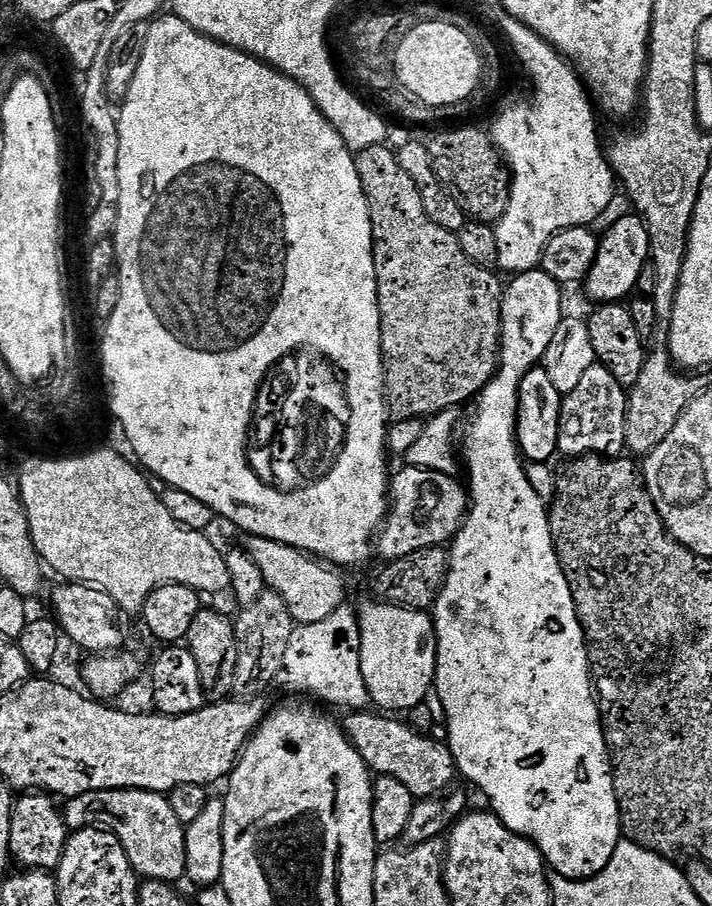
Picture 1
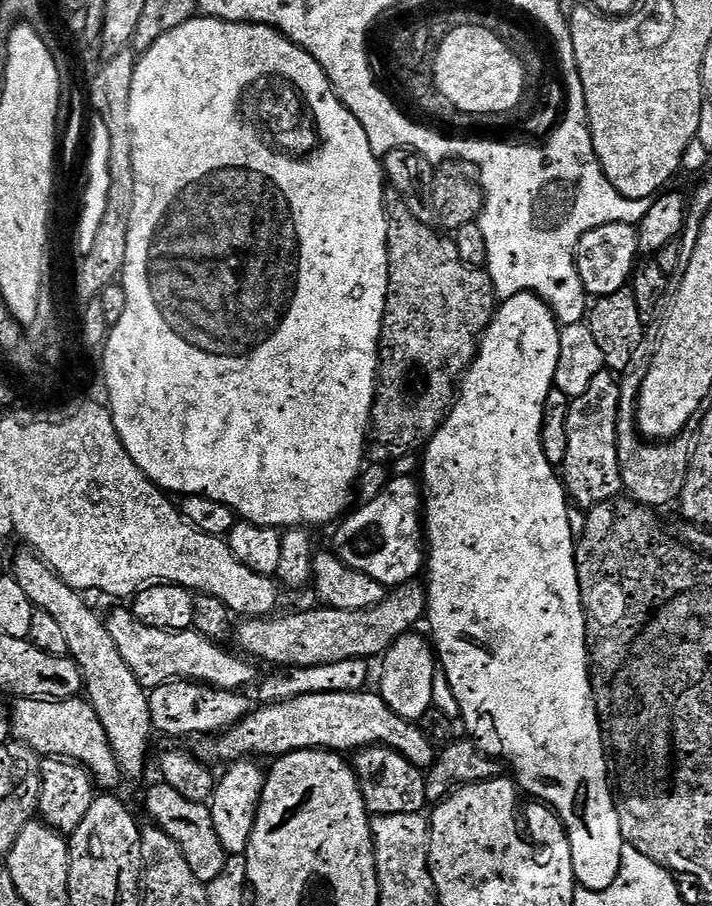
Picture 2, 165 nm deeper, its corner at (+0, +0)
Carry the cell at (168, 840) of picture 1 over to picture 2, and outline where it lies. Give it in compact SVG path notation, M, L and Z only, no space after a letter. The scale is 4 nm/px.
M163 782L157 784L157 788L152 788L148 792L148 816L152 819L149 821L166 834L170 834L170 838L182 850L186 862L190 862L194 878L198 878L198 882L207 886L221 874L229 857L222 844L218 842L212 809L208 804L190 802L190 798L182 798L182 794L178 794L178 790L174 790L169 784Z

